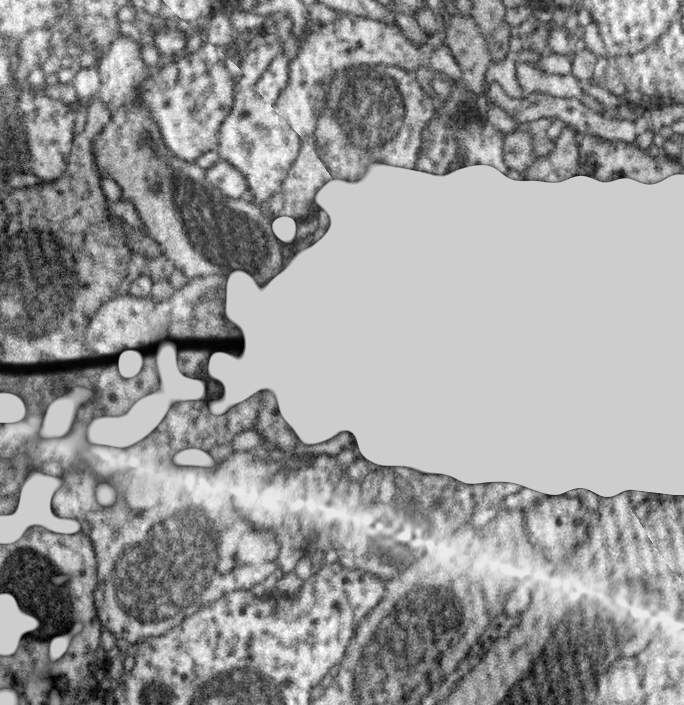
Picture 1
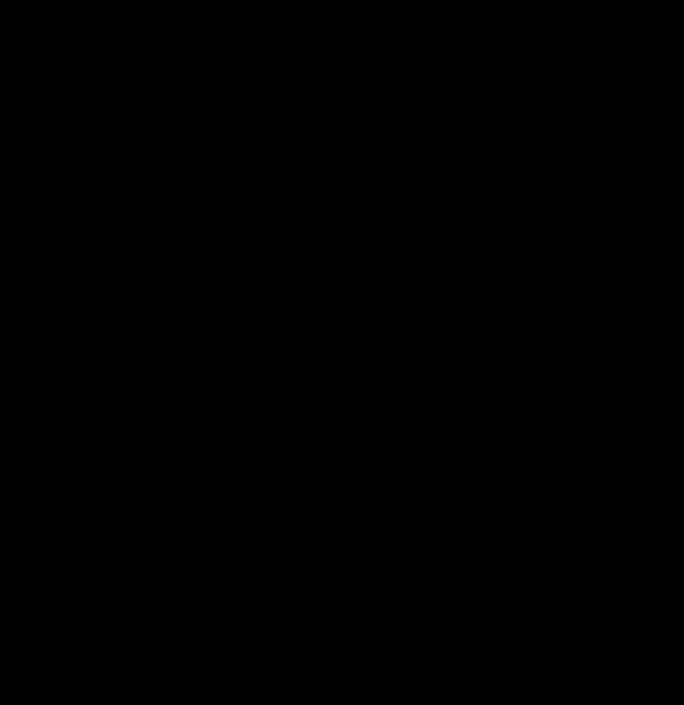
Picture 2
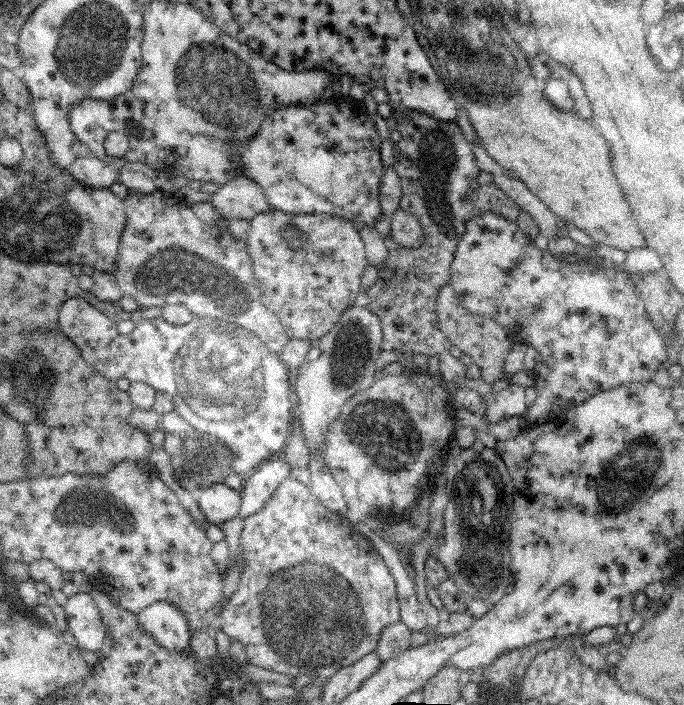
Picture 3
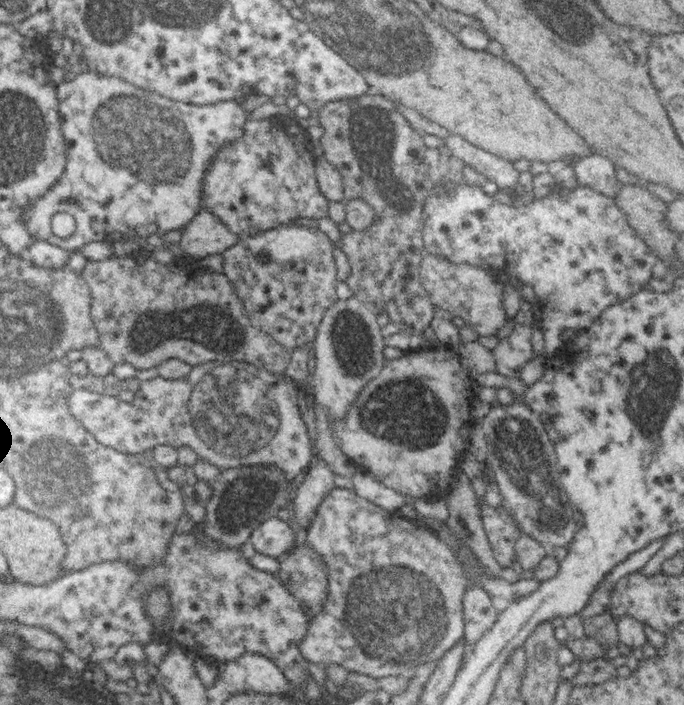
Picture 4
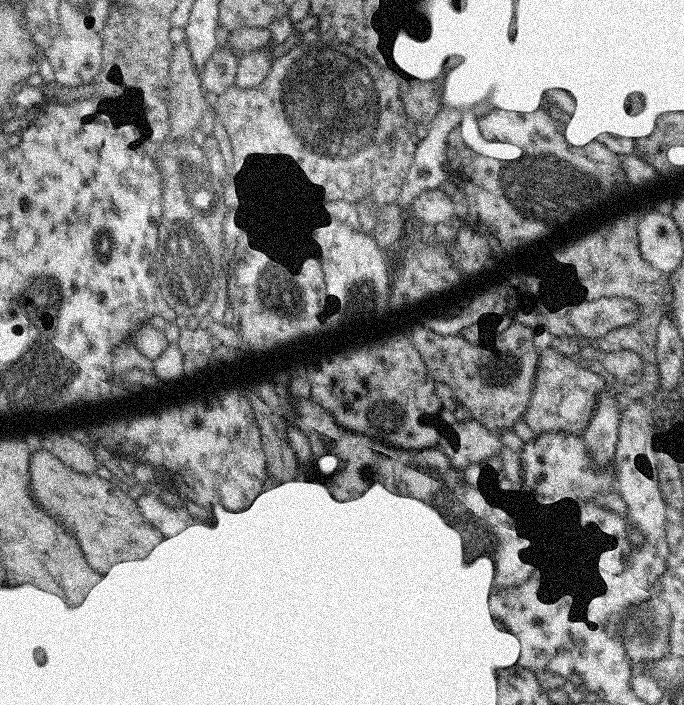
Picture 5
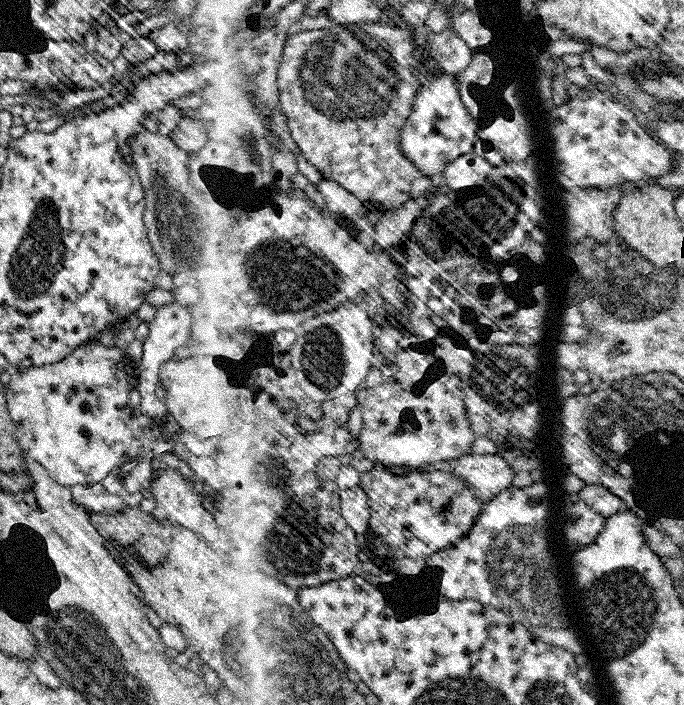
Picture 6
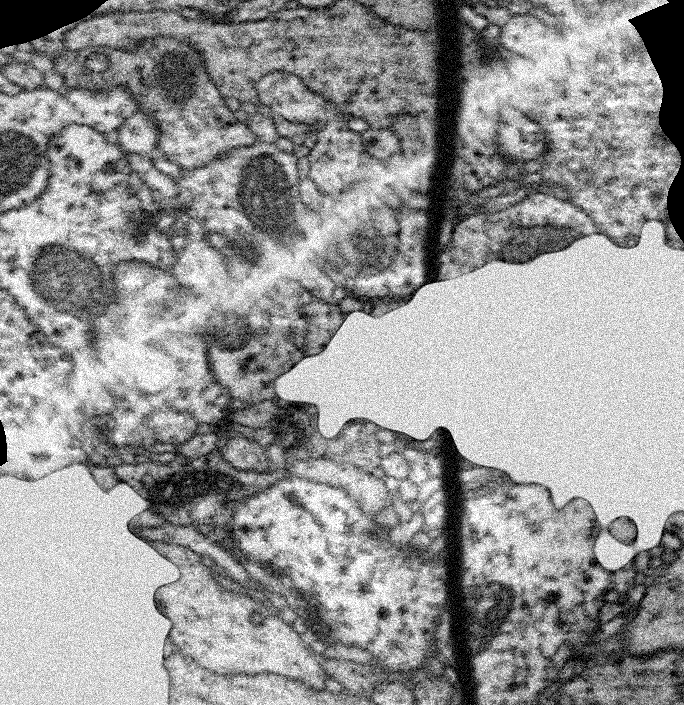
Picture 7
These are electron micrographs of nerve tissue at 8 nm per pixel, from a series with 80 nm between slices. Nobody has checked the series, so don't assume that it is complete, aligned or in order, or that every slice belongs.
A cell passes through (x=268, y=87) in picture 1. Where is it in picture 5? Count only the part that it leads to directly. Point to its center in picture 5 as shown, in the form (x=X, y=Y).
(x=328, y=120)

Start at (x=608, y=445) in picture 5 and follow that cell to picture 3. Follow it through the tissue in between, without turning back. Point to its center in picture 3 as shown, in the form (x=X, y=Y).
(x=89, y=171)

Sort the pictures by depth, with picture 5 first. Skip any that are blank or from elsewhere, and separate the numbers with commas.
5, 7, 3, 4, 6, 1

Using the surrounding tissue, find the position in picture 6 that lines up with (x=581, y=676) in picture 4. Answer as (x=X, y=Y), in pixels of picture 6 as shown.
(x=165, y=4)

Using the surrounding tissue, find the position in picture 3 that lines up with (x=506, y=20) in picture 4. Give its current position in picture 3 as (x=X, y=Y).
(x=602, y=88)

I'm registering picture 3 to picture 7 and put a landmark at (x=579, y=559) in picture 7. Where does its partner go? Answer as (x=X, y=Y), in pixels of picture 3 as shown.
(x=594, y=574)

